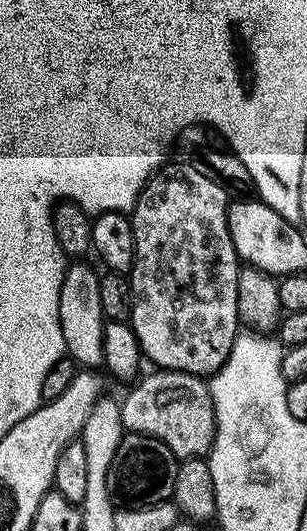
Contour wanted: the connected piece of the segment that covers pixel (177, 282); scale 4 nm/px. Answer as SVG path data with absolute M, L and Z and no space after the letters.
M167 162L144 185L142 193L138 196L138 201L134 203L134 211L129 213L132 234L134 235L134 261L128 273L130 295L132 297L128 323L140 342L143 357L149 363L151 360L154 363L151 365L155 369L167 372L187 372L193 376L209 378L220 370L220 366L224 366L224 362L234 345L234 340L240 334L238 318L238 270L240 261L236 254L236 246L232 246L232 234L228 230L227 207L228 193L226 189L221 188L216 182L212 182L212 178L208 178L201 167L194 165L193 168L190 164Z

